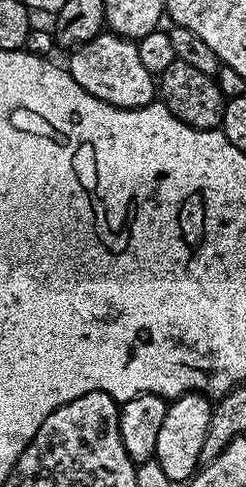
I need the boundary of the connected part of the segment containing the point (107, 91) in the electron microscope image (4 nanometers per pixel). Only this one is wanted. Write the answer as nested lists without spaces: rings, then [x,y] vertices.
[[[104,33],[74,48],[70,55],[71,60],[65,63],[66,70],[71,72],[73,81],[77,81],[85,93],[93,93],[93,97],[125,109],[137,109],[156,102],[157,79],[145,69],[138,42]]]

